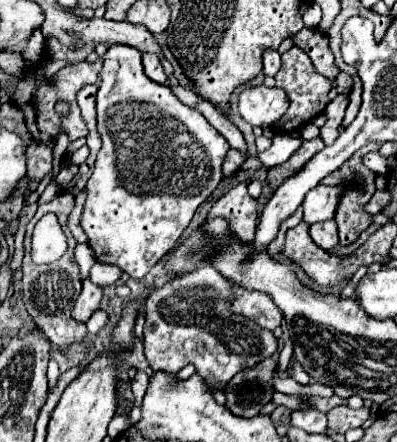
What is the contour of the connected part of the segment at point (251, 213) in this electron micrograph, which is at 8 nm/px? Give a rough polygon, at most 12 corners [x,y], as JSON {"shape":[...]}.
{"shape":[[244,182],[214,202],[206,222],[224,218],[230,234],[252,242],[258,204]]}

